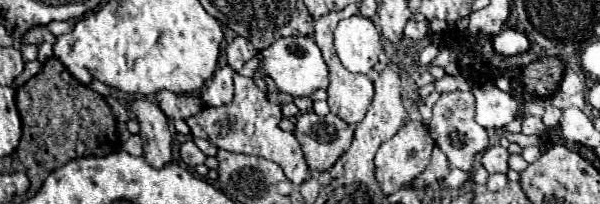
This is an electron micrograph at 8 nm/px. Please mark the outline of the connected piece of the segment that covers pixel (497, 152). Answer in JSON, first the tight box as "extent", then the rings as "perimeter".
{"extent":[480,144,508,174],"perimeter":[[[500,144],[490,146],[480,154],[480,164],[492,174],[492,172],[506,172],[508,170],[508,150]]]}

